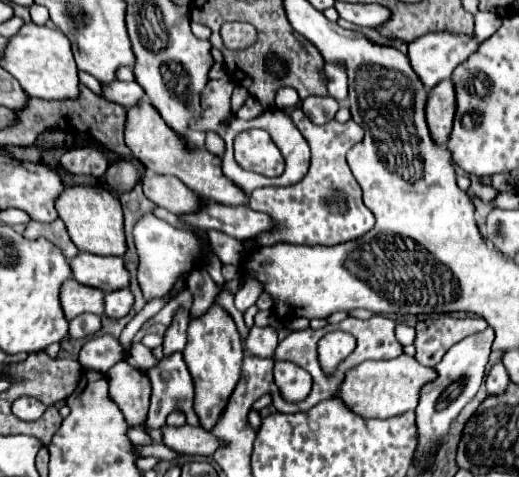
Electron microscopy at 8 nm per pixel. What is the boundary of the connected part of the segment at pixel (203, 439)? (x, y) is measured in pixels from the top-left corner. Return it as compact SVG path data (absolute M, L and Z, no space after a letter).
M165 424L161 428L163 432L163 444L181 456L211 456L215 452L215 446L219 446L219 440L211 434L205 432L199 426L169 426Z

